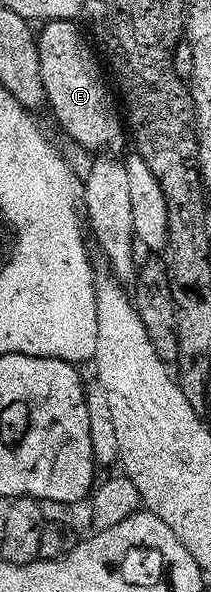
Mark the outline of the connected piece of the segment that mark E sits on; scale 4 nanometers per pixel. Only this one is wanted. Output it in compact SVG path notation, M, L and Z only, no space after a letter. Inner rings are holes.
M51 21L42 28L45 29L42 33L40 30L41 70L44 75L46 96L66 133L76 139L83 148L113 151L109 149L119 148L124 143L125 137L127 141L119 97L111 84L106 66L104 69L100 59L97 58L98 50L90 34L86 30L85 34L79 26L77 21Z

